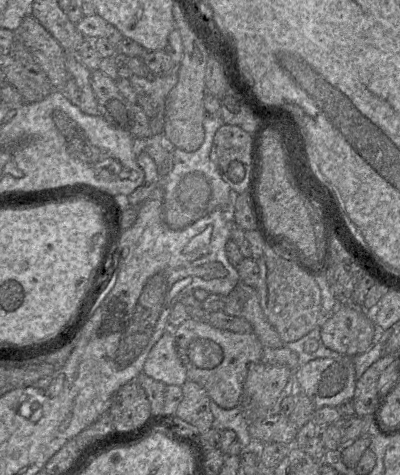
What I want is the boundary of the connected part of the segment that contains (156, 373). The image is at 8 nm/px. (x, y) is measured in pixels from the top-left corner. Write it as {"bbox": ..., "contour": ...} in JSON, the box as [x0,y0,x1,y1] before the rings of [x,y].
{"bbox":[142,329,187,386],"contour":[[[171,329],[152,347],[142,372],[165,385],[182,386],[187,381],[186,369],[177,355]]]}

